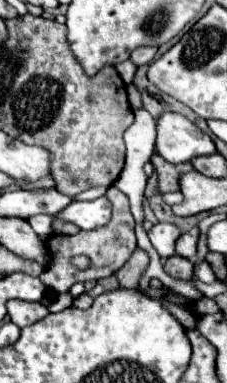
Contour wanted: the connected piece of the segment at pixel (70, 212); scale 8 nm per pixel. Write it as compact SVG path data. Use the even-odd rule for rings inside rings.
M101 196L97 200L85 200L85 202L77 200L77 202L69 204L55 218L73 222L75 226L79 226L79 230L93 230L93 228L99 228L105 222L109 222L109 218L111 218L111 202L105 196Z

